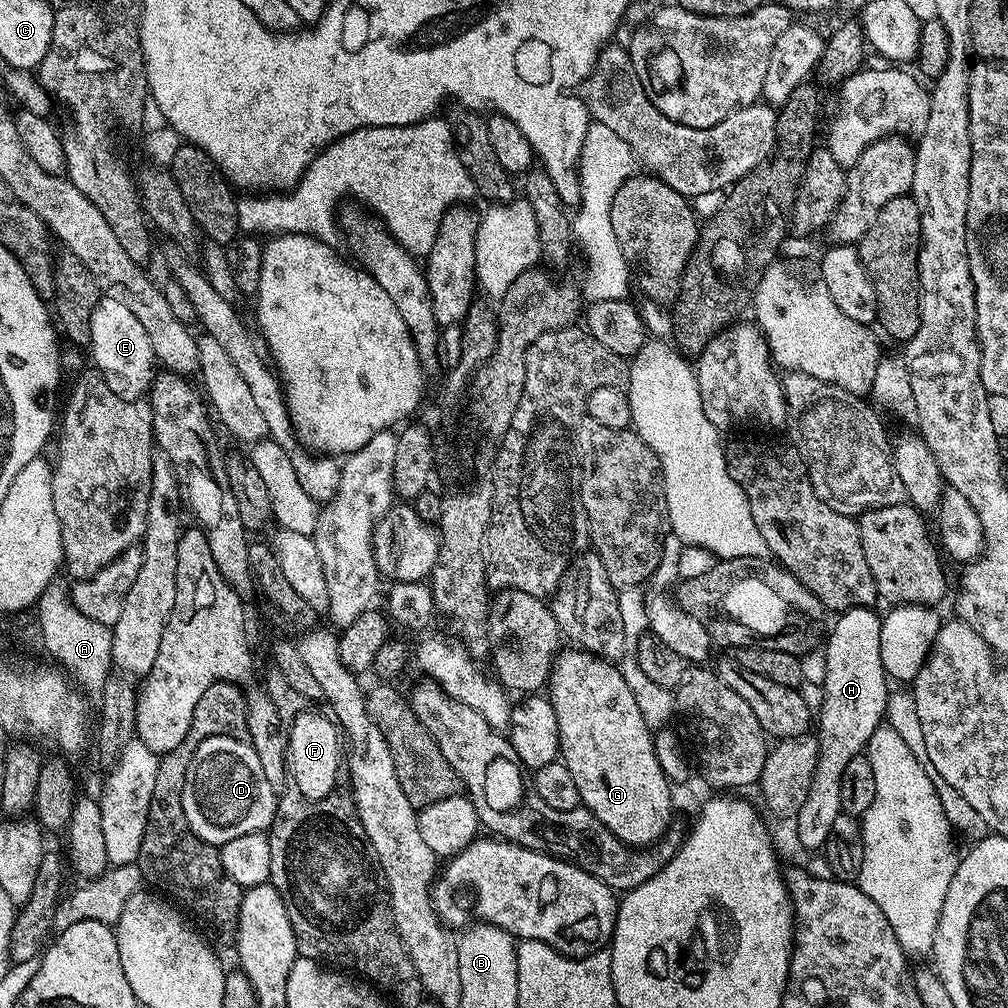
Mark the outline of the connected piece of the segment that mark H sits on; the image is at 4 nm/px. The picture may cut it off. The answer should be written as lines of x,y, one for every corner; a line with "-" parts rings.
875,607
851,608
848,612
841,612
835,617
836,625
831,625
826,636
826,643
822,651
826,658
826,678
822,685
824,701
818,708
818,739
820,742
820,757
816,763
814,782
810,794
806,796
806,806
794,817
796,832
804,839
808,848
823,849
830,838
830,830
834,830
834,818
842,815
840,803
842,802
842,774
850,763
850,758
861,755
867,749
874,730
882,727
888,710
888,697
890,695
890,679
884,672
882,653
880,651
881,617
876,617

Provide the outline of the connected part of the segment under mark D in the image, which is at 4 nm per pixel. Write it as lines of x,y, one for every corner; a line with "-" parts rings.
211,736
194,750
186,770
179,808
186,814
186,822
199,840
219,846
233,838
242,838
242,834
269,829
275,818
277,801
277,789
266,782
260,755
248,740

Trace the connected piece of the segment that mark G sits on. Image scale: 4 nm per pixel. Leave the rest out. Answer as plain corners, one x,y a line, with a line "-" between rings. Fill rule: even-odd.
575,646
569,649
557,655
546,685
560,731
559,755
574,777
574,786
578,786
581,805
589,808
622,843
637,850
647,849
669,831
674,790
659,765
653,729
646,726
646,718
642,718
634,694
630,694
630,686
626,686
624,673
615,663
591,656

